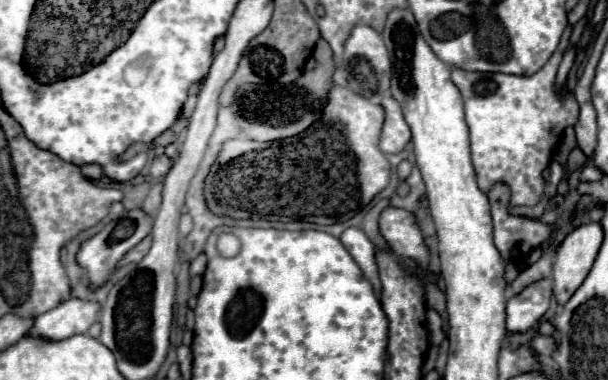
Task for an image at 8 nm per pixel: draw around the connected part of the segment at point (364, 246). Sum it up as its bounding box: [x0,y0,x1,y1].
[341,227,381,293]

